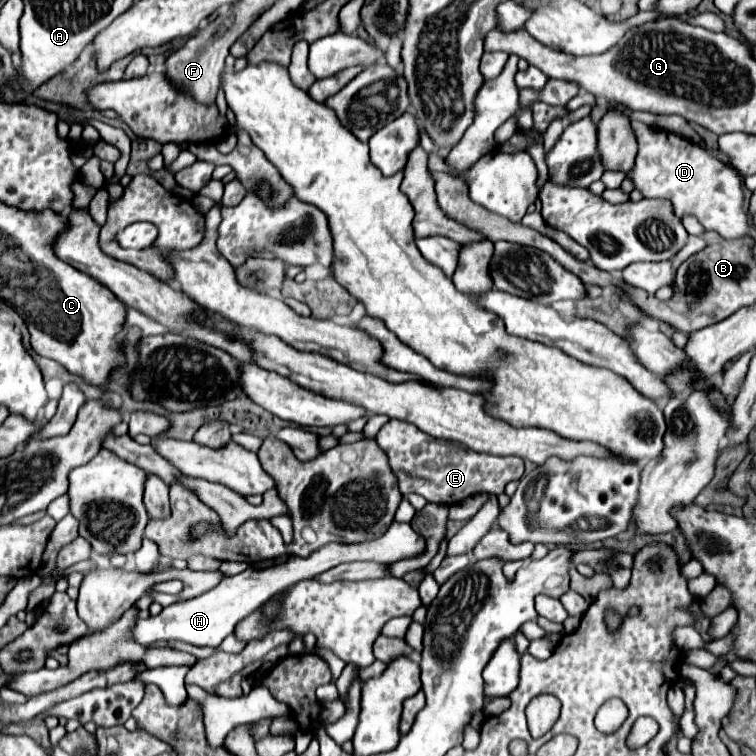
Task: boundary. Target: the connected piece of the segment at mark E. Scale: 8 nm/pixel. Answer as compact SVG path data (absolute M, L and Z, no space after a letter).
M389 419L377 433L375 441L389 459L389 465L399 481L399 491L403 495L423 495L429 503L453 505L475 493L499 495L505 491L505 485L509 481L523 477L521 457L497 457L489 453L477 453L451 441L433 439L431 435L425 435L419 427L413 427L411 423L399 419Z

